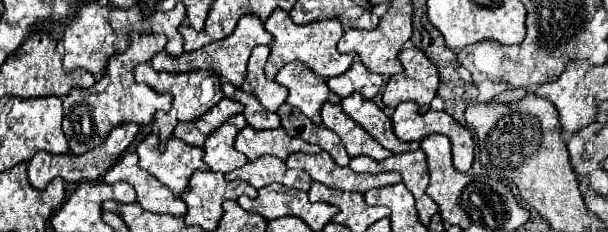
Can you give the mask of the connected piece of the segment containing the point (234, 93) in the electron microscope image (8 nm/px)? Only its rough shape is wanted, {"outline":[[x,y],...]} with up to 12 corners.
{"outline":[[232,83],[222,91],[228,99],[244,105],[244,113],[254,129],[278,129],[280,115],[264,109],[256,97]]}

